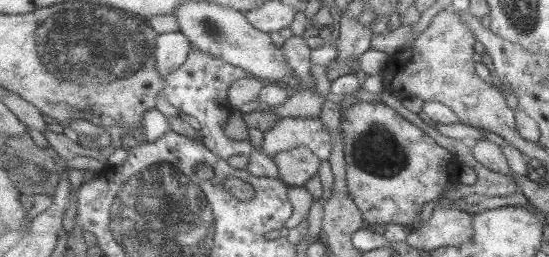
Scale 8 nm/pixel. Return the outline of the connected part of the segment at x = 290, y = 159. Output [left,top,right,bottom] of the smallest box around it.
[273,146,323,187]

